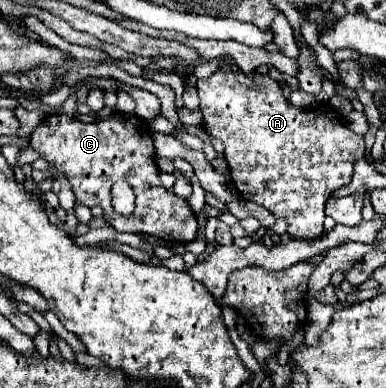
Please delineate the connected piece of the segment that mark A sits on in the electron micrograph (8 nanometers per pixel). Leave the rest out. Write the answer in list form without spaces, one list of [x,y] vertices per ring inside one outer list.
[[[224,59],[218,71],[208,79],[198,79],[196,89],[208,131],[226,147],[224,157],[238,195],[268,209],[274,217],[284,217],[290,237],[316,239],[324,229],[326,199],[352,181],[354,159],[366,155],[364,137],[352,133],[332,107],[298,109],[282,95],[280,85],[270,75],[260,75],[256,71],[246,75],[236,63],[230,63],[230,59]]]

